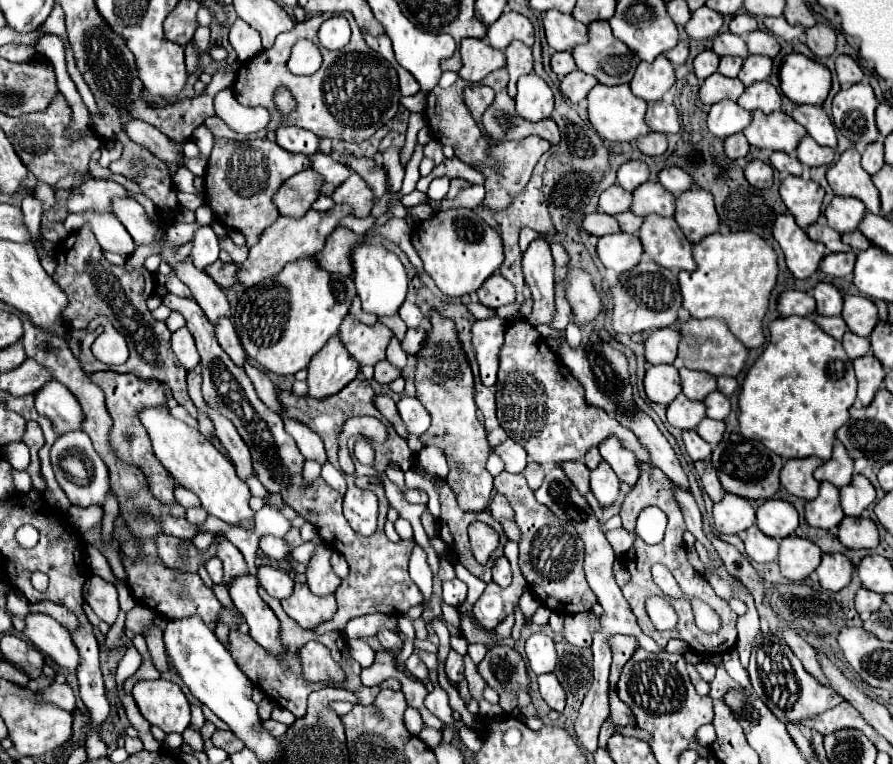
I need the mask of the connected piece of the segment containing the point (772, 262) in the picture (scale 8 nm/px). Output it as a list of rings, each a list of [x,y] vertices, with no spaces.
[[[753,231],[741,233],[713,233],[693,247],[693,259],[697,269],[693,273],[679,273],[679,287],[683,295],[683,307],[695,319],[719,317],[725,319],[729,331],[745,347],[761,347],[765,343],[763,317],[769,307],[771,289],[777,283],[777,253]]]

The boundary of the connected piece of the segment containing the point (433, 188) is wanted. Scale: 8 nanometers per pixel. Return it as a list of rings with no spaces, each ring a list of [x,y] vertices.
[[[439,177],[439,179],[431,181],[427,195],[433,201],[441,201],[447,195],[447,191],[449,191],[449,177]]]

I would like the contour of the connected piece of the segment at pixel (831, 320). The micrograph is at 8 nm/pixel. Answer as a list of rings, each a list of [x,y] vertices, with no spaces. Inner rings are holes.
[[[817,315],[815,323],[819,323],[823,327],[823,331],[835,339],[841,339],[847,331],[847,323],[843,321],[843,317],[819,317]]]

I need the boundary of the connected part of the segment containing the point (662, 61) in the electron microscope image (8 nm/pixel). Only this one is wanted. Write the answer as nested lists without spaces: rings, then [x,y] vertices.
[[[659,55],[653,63],[639,63],[631,81],[631,91],[645,101],[659,101],[673,87],[673,83],[675,75],[671,71],[671,63],[665,55]]]

